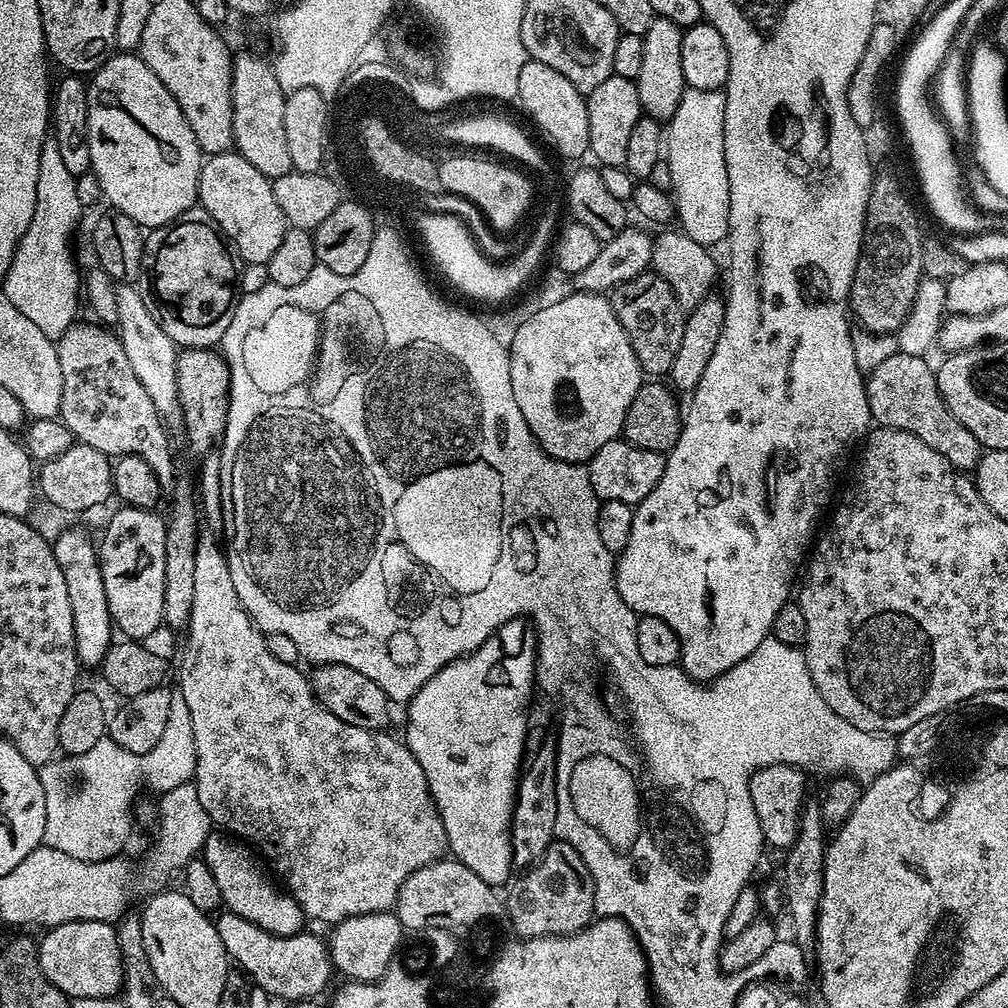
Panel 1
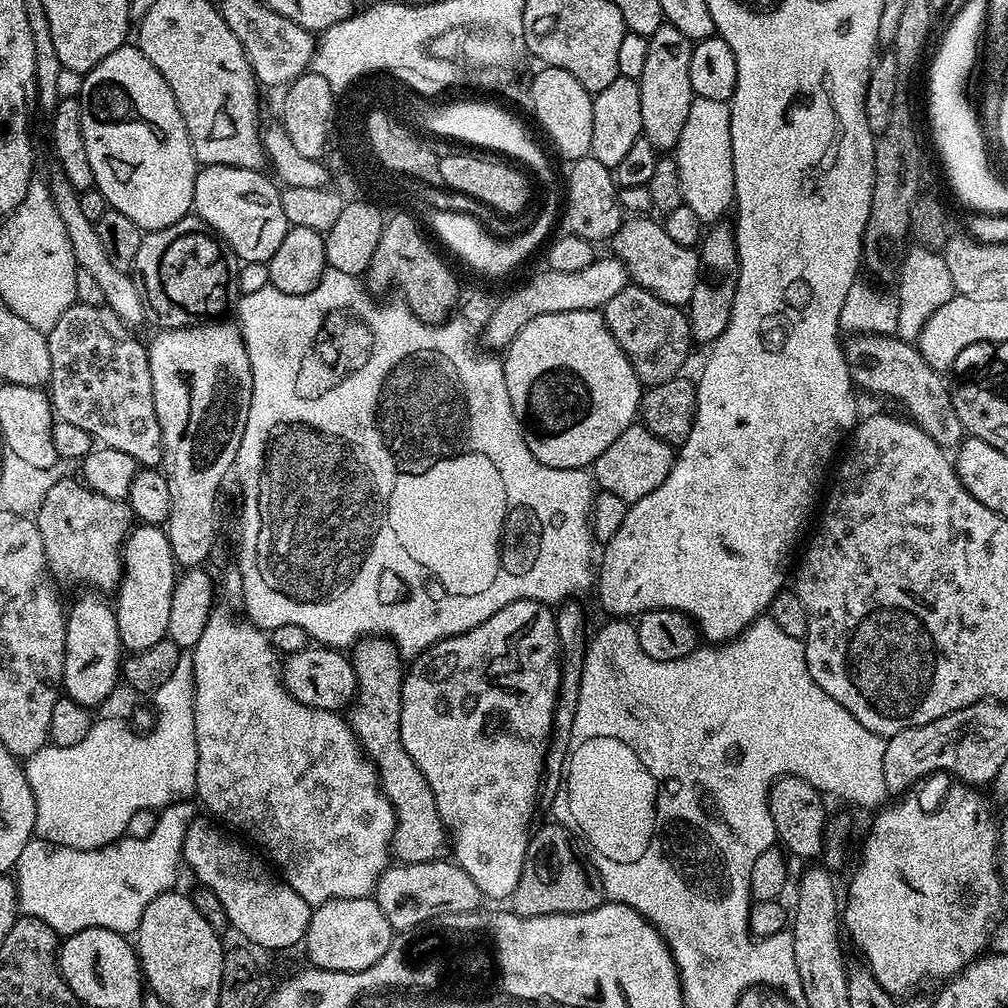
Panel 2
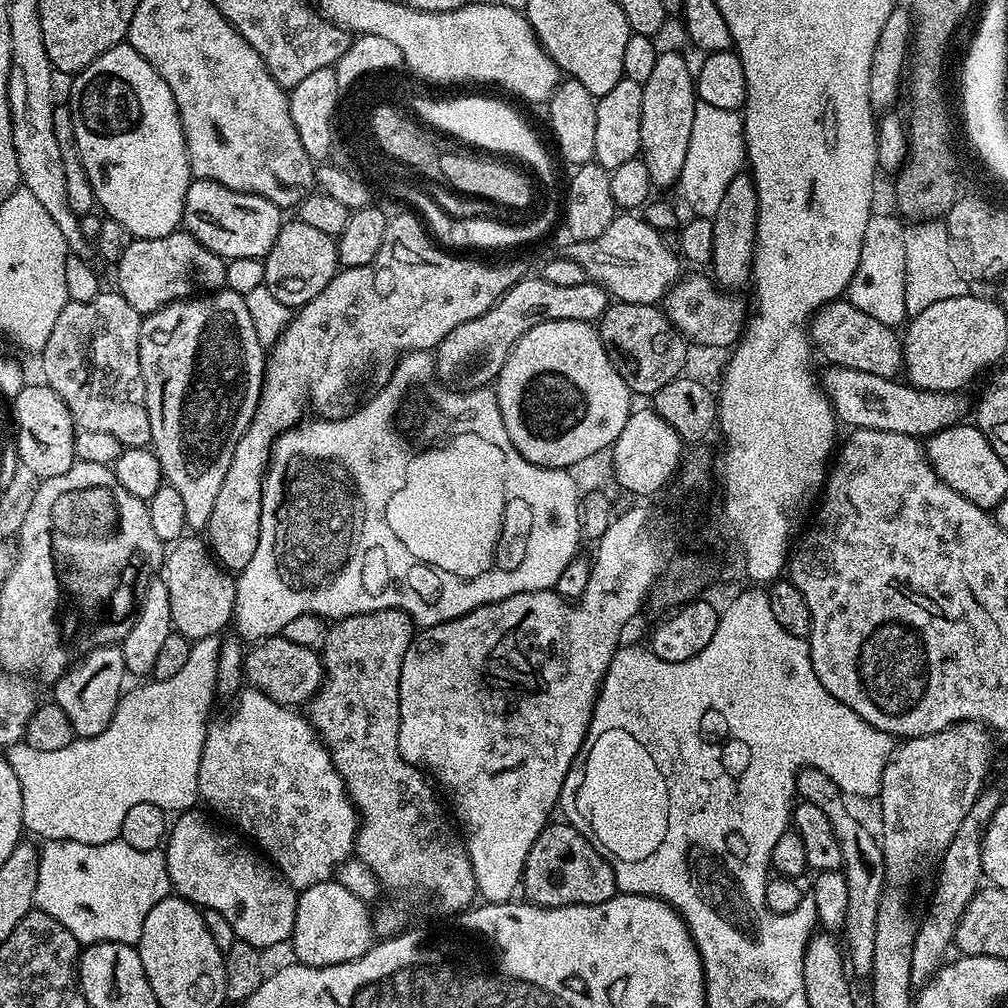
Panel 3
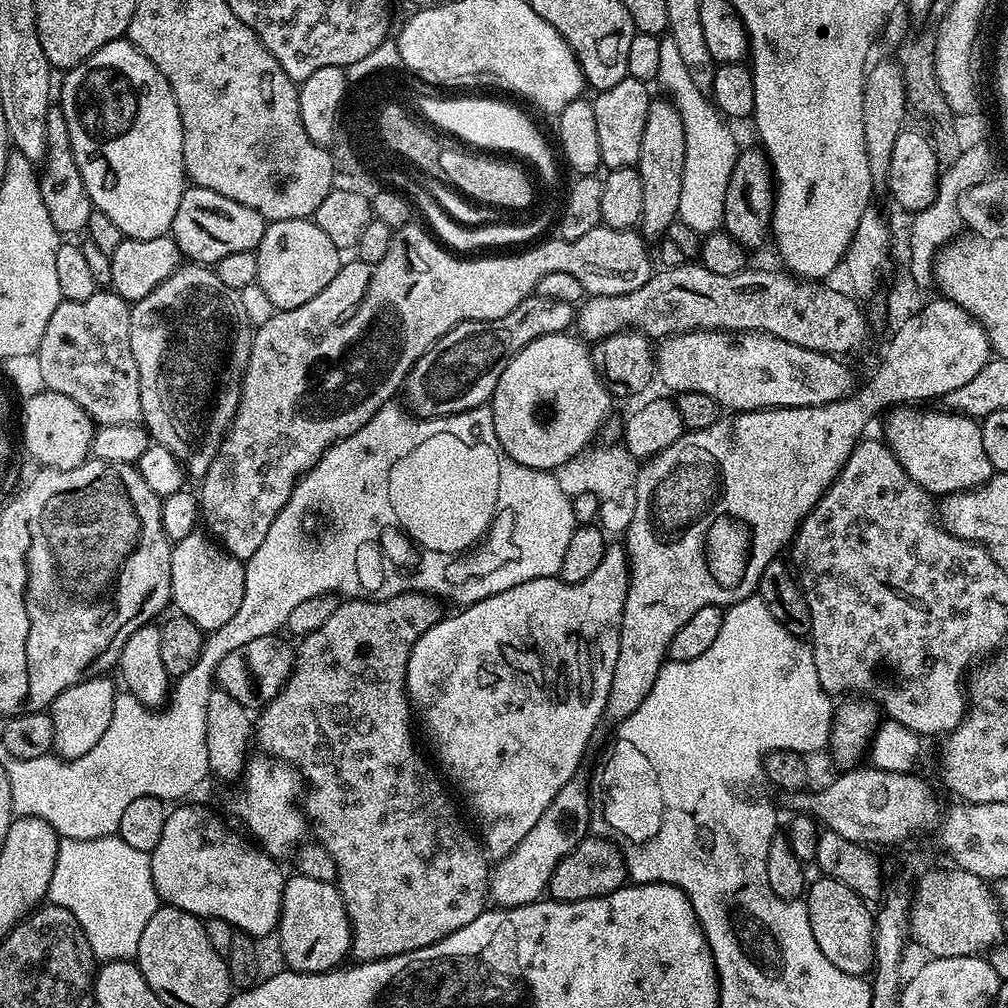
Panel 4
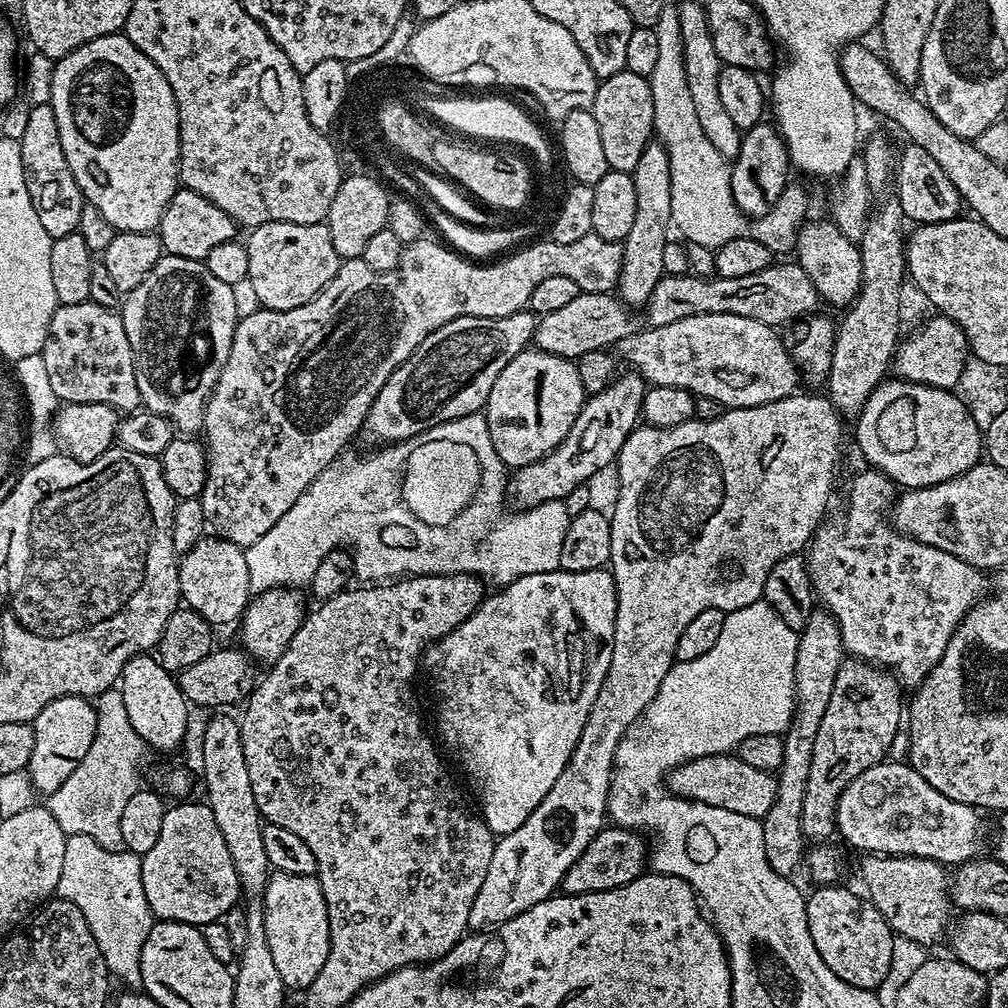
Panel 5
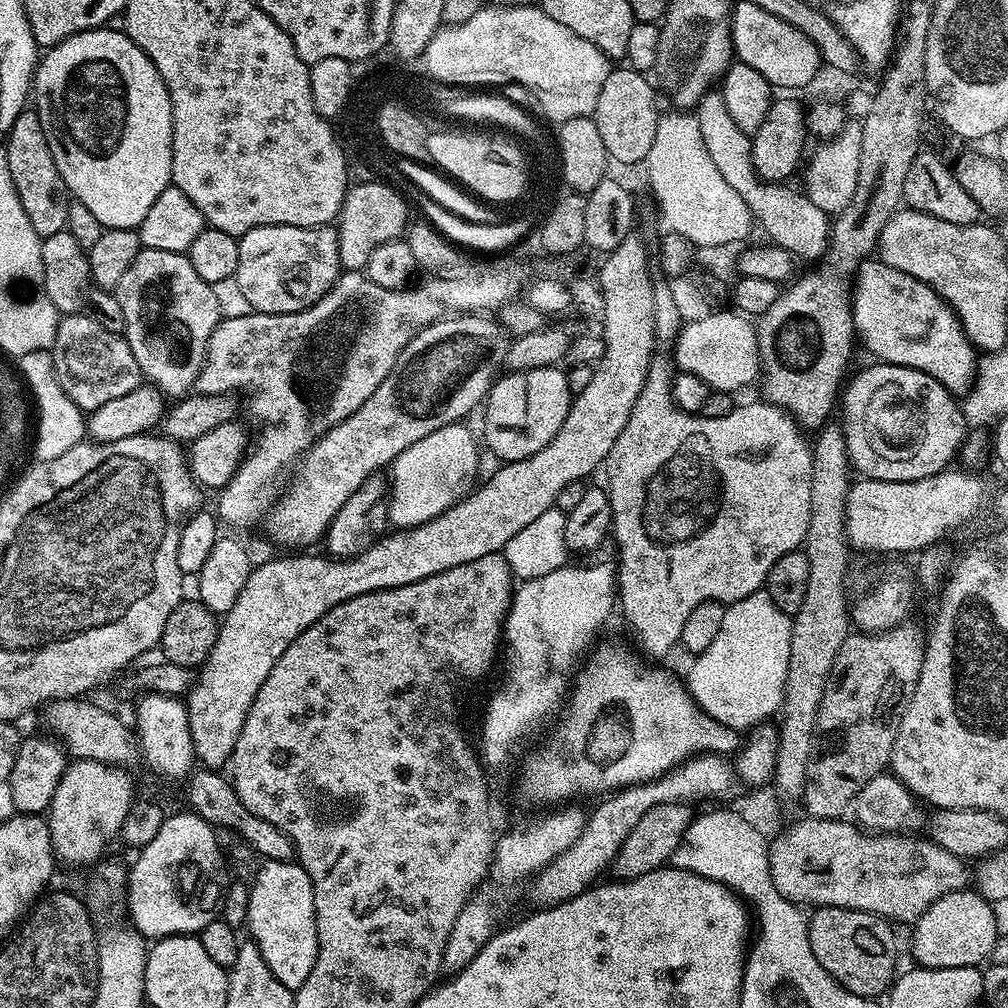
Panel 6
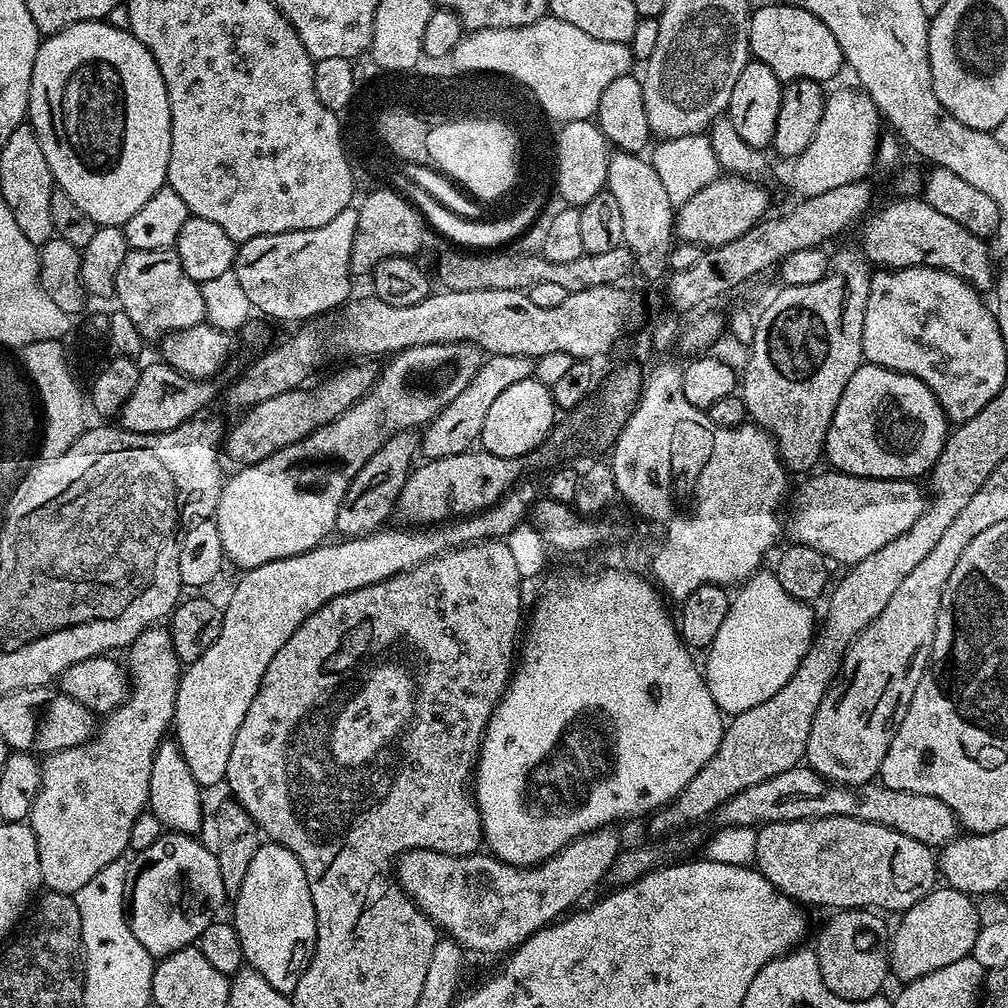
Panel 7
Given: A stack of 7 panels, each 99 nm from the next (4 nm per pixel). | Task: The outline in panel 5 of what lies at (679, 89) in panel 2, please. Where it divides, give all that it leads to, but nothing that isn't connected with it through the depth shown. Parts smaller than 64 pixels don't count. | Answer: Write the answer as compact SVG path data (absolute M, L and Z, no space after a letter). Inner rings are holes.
M659 142L648 144L646 150L642 150L642 158L638 158L638 166L631 174L634 178L634 194L638 194L638 203L630 234L626 234L626 238L622 242L624 253L622 254L618 296L629 306L635 306L635 304L644 306L647 305L654 286L658 286L658 282L665 275L662 252L670 240L668 228L670 232L670 225L672 224L672 211L670 210L670 158L666 154L663 144Z

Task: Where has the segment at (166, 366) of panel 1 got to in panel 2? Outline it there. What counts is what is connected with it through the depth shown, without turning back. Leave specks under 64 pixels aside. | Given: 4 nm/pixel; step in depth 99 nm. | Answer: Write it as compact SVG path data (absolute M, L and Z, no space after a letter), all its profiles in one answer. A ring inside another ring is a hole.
M63 178L57 180L57 184L51 185L54 206L58 206L58 214L66 226L66 234L70 238L70 246L74 250L77 268L87 270L97 280L107 308L114 310L114 314L118 314L118 318L122 318L129 326L137 326L136 324L143 322L144 316L146 320L146 305L139 283L129 273L114 270L110 257L102 250L102 242L98 238L95 224L90 222L90 218L85 218L82 215L80 193L70 187L67 180Z

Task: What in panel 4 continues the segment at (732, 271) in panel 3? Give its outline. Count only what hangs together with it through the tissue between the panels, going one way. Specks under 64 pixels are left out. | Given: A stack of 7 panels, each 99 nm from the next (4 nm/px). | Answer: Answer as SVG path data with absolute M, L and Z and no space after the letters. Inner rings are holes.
M759 147L737 151L734 170L730 170L730 182L726 182L723 231L730 234L746 250L756 248L770 236L772 207L776 201L776 189L772 175L772 162Z

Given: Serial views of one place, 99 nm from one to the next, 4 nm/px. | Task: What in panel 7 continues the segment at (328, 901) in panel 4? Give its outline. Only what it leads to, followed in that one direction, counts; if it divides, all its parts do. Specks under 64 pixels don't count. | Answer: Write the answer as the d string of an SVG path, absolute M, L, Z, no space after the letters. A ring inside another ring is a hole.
M261 843L234 904L234 923L242 942L245 965L266 978L275 990L290 994L311 962L316 945L316 911L302 862L286 846Z

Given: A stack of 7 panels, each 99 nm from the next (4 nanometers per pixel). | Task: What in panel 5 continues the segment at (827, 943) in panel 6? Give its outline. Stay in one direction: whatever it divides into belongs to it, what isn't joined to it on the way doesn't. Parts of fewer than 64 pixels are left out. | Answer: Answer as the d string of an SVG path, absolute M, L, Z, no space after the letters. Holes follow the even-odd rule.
M816 886L813 887L812 893L810 891L807 893L804 905L810 926L810 938L814 938L814 950L818 950L822 962L826 962L826 966L834 970L834 974L838 974L842 982L850 982L850 986L876 990L891 970L891 944L894 937L892 927L885 922L871 900L865 898L859 891L851 892L848 888L840 887Z

